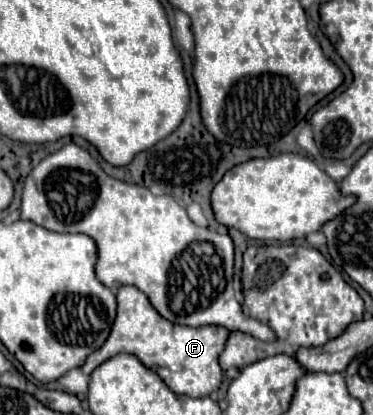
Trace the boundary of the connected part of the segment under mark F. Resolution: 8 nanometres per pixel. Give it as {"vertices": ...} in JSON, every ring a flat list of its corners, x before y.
{"vertices":[[121,286,117,292,117,316,111,328,111,336,105,340,103,348,91,352,83,366,79,368,83,374,91,374,101,362,109,360,115,354,133,354,155,372,175,394,185,394,191,398,209,396,219,388,223,380,223,372,219,366,219,354,229,336,227,328,221,326,199,326,189,328,181,324,173,324,157,314,151,306,149,298,137,290,135,286]]}

